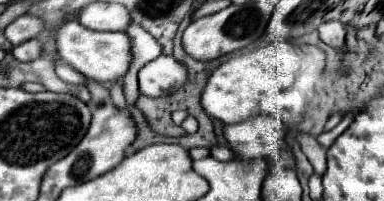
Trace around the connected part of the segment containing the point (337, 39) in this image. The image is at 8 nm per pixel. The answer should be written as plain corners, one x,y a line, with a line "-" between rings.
323,22
323,26
319,26
319,38
321,42
325,42
327,46
333,46
337,50
343,50
345,46
345,26
341,22

